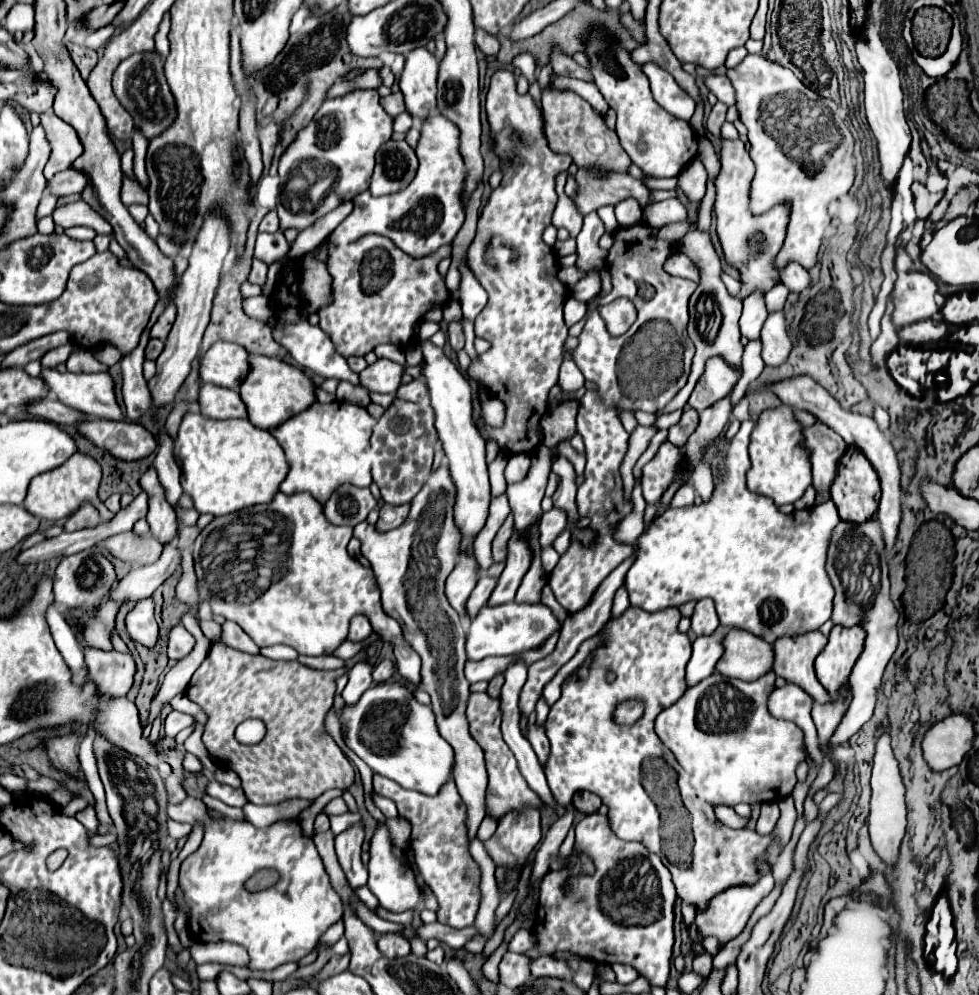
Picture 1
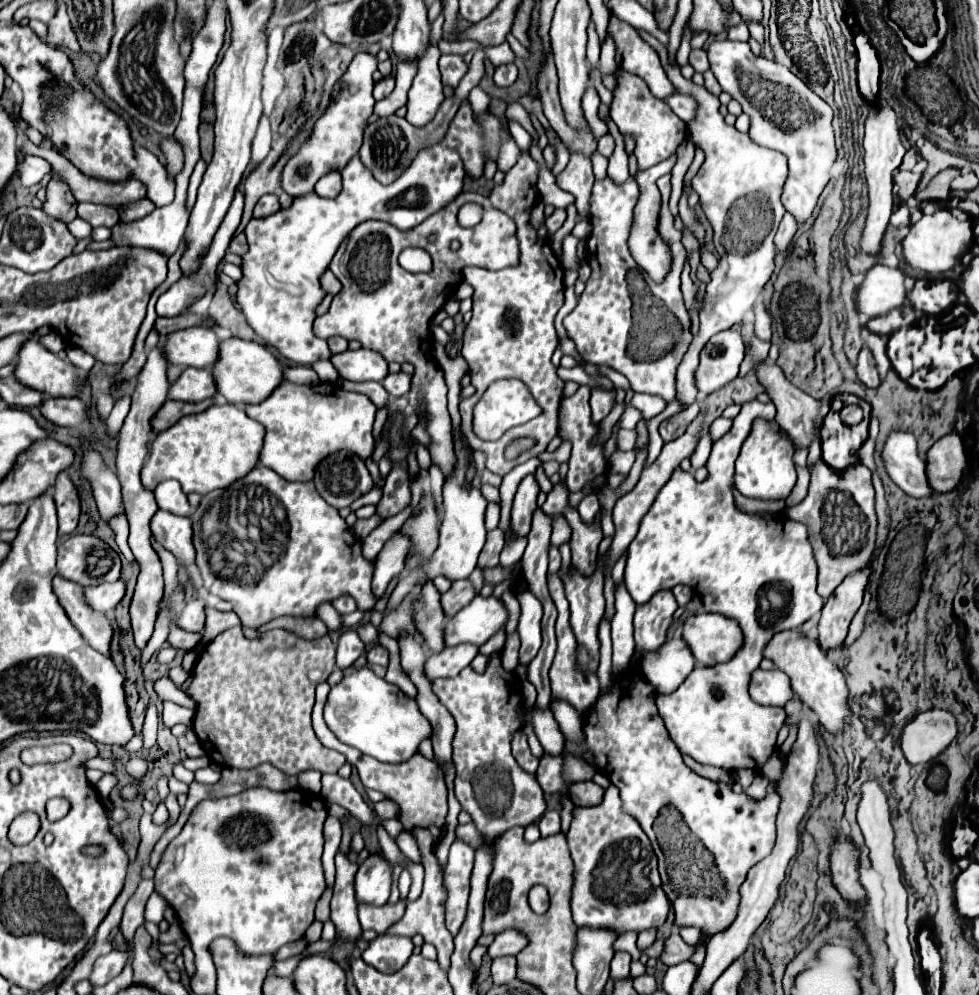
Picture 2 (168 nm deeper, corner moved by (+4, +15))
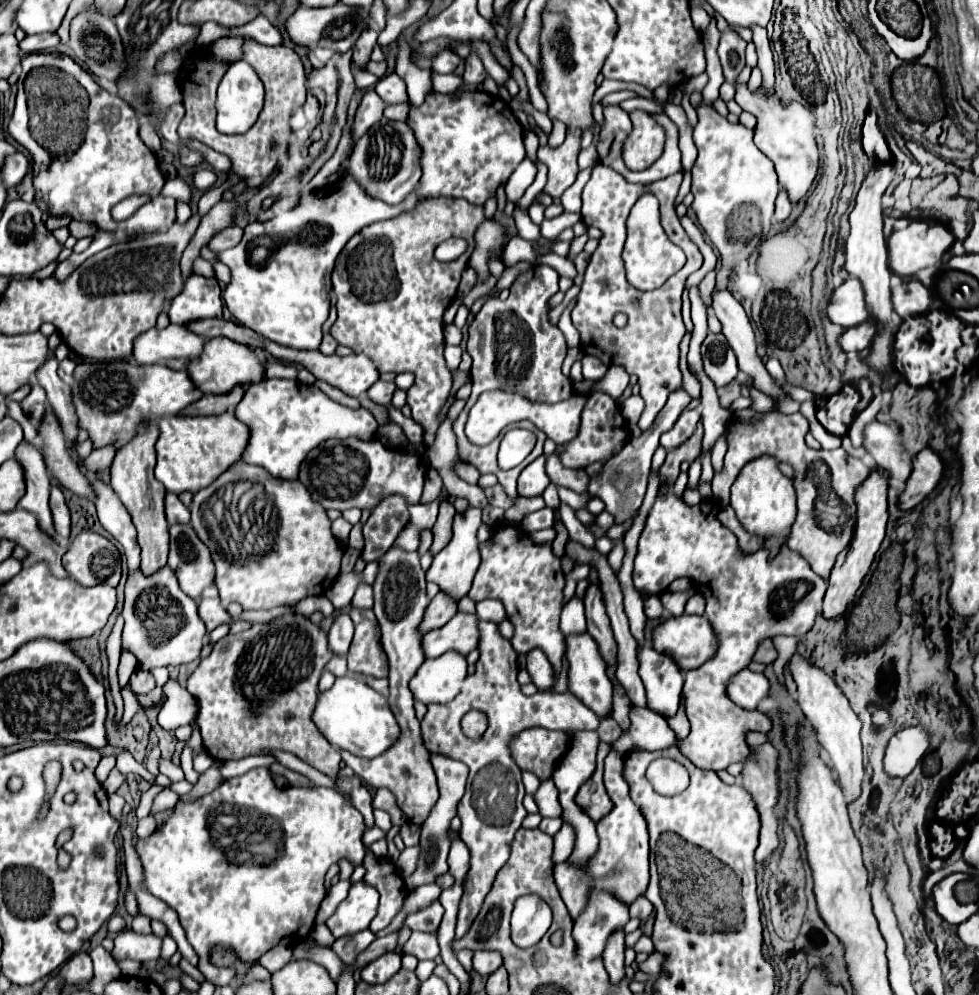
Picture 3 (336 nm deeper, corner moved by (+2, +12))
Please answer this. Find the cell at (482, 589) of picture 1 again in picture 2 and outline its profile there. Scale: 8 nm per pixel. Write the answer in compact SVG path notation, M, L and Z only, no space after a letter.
M458 580L450 586L448 592L442 594L442 610L446 612L446 618L452 618L458 610L462 610L470 600L474 598L474 588L470 580Z

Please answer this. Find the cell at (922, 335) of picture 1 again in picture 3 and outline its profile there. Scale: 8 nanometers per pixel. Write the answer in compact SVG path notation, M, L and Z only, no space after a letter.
M864 321L856 327L850 327L842 333L840 337L840 347L846 351L846 353L860 353L864 349L870 349L872 345L872 337L880 331L878 323L876 321Z

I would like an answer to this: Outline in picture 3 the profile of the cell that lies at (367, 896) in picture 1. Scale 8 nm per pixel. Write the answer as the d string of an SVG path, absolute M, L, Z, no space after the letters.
M366 851L364 867L366 867L364 881L368 881L380 893L378 913L370 923L370 931L376 933L386 929L392 923L392 919L400 913L408 890L396 867L388 859L374 857L372 851Z

